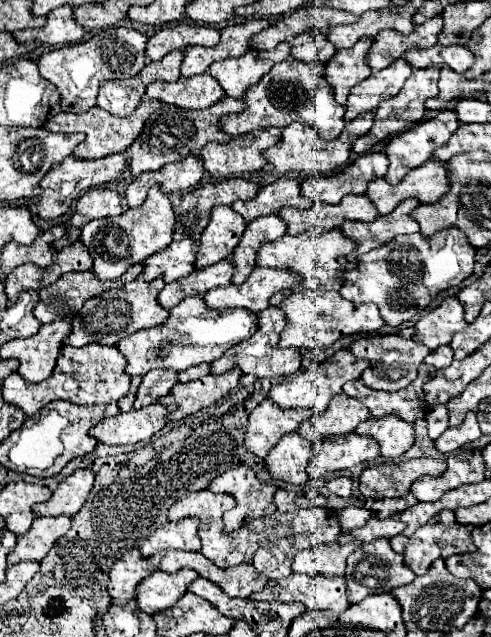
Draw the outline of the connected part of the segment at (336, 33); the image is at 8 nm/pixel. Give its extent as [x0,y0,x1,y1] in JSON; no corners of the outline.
[328,26,360,50]

